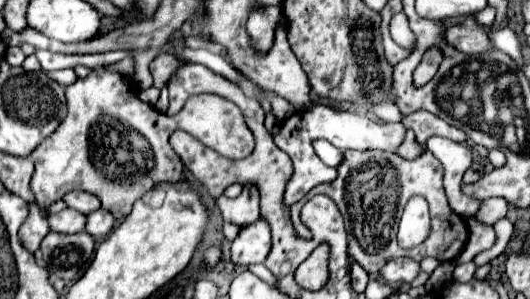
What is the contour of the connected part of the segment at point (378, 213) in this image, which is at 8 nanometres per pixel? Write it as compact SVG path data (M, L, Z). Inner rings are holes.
M348 151L348 157L344 157L342 165L338 167L338 179L334 183L324 183L310 189L304 201L322 193L340 207L340 213L348 223L348 255L370 275L376 275L390 259L396 257L410 257L414 261L422 261L424 257L450 261L458 257L460 249L466 243L468 229L448 205L442 175L442 163L430 151L424 151L416 159L400 159L396 153L386 151ZM412 195L426 197L430 205L430 241L420 247L402 249L396 243L398 219L402 215L402 207ZM454 241L458 241L458 245L454 245Z

